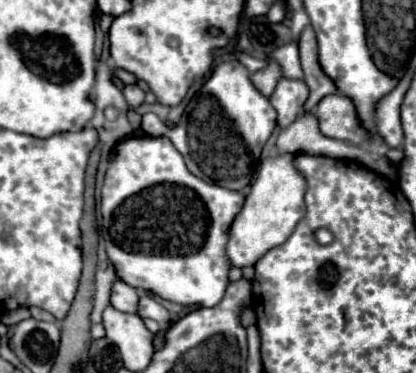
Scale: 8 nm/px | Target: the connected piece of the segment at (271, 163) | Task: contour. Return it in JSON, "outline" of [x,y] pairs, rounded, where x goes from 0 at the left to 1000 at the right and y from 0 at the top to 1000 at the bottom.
{"outline":[[[663,418],[663,424],[639,424],[625,434],[606,509],[591,525],[591,542],[582,563],[572,568],[572,579],[563,584],[553,622],[548,622],[543,686],[553,697],[553,713],[563,718],[615,713],[615,702],[644,670],[683,654],[697,638],[712,601],[736,574],[731,563],[736,558],[731,552],[736,483],[707,450],[702,429],[707,418]]]}

